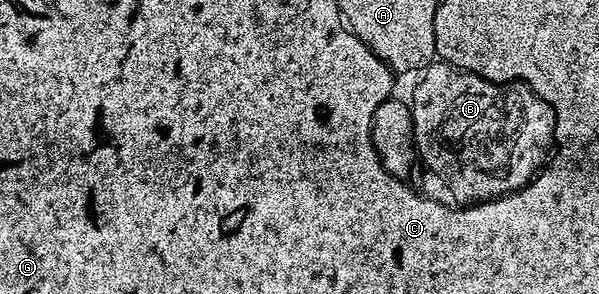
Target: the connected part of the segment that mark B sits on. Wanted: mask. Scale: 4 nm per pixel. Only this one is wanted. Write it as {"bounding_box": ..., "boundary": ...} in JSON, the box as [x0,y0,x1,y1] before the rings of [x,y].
{"bounding_box":[411,61,557,191],"boundary":[[[434,61],[420,72],[417,88],[411,98],[413,123],[445,123],[449,139],[485,139],[485,171],[497,171],[497,163],[509,171],[513,167],[513,191],[519,191],[546,166],[555,147],[557,115],[553,106],[520,81],[493,83],[482,75],[472,75],[444,61]]]}

